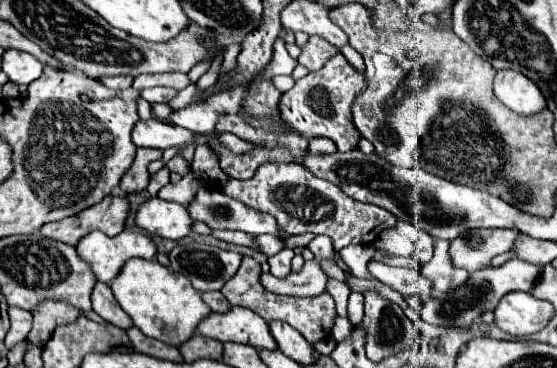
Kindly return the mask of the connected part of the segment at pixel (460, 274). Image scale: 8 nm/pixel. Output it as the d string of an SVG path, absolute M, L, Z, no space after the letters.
M435 240L435 242L433 242L433 248L435 248L435 256L433 256L433 260L431 260L429 264L425 264L425 266L421 268L421 272L423 272L427 278L433 280L433 286L435 286L437 292L447 294L447 292L459 288L461 282L467 280L469 272L459 270L459 268L455 268L455 266L451 264L451 258L449 258L449 254L447 254L449 242L445 242L445 240Z

